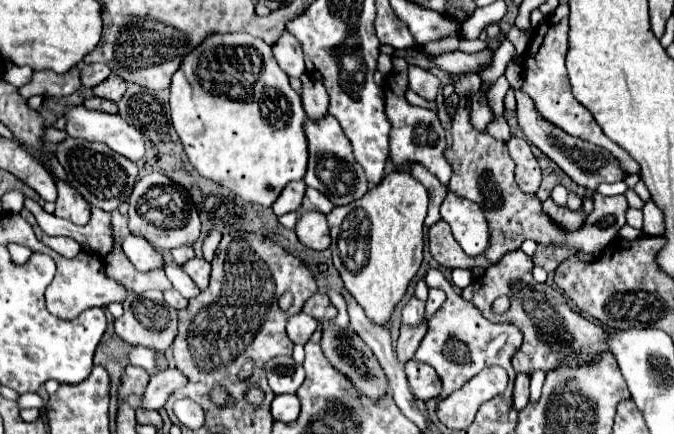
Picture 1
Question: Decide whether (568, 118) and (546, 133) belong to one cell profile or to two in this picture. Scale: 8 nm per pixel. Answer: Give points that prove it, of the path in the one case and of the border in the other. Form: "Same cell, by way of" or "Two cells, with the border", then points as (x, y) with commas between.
Two cells, with the border (529, 98), (533, 99), (535, 108), (541, 118), (550, 122), (553, 126), (561, 128), (569, 136), (586, 140), (597, 146)

